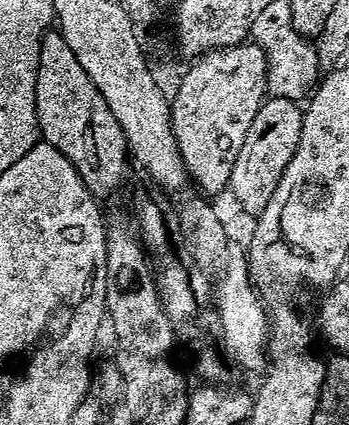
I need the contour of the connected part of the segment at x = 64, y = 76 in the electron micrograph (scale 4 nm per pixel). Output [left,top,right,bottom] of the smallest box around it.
[35,29,129,195]

